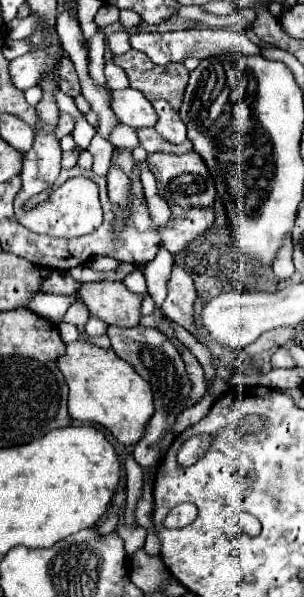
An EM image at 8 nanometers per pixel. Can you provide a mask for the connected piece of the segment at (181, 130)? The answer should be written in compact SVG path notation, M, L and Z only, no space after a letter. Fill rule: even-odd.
M154 101L152 103L154 109L156 109L156 115L158 115L158 121L154 125L154 129L162 135L164 141L172 143L172 145L180 145L186 141L186 127L180 119L180 115L176 111L172 111L168 107L168 103L162 101Z

